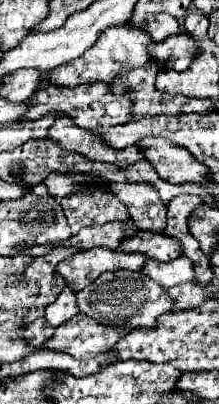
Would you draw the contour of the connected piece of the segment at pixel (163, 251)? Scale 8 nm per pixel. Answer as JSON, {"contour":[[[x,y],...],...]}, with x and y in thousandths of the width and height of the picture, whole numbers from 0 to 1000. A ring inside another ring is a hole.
{"contour":[[[630,572],[594,587],[566,587],[539,606],[539,621],[566,626],[648,626],[676,641],[712,646],[785,646],[822,636],[822,606],[785,597],[785,587],[721,582],[721,577],[676,577],[676,572]]]}

